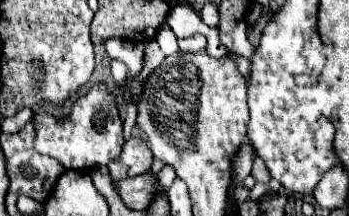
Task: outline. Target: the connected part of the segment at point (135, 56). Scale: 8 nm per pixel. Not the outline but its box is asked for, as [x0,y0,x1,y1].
[102,39,144,75]

